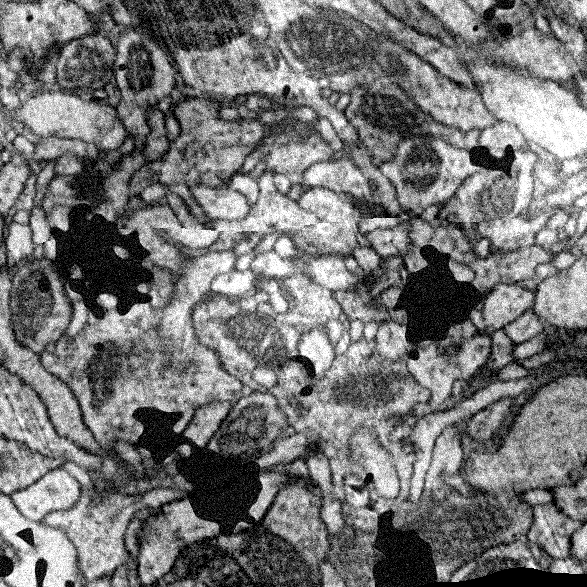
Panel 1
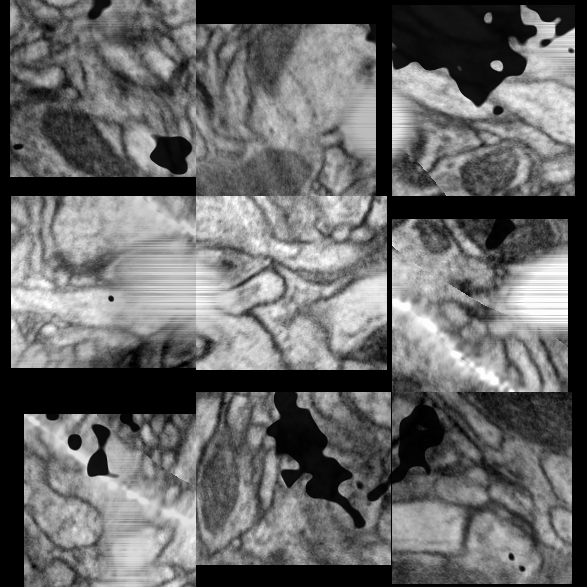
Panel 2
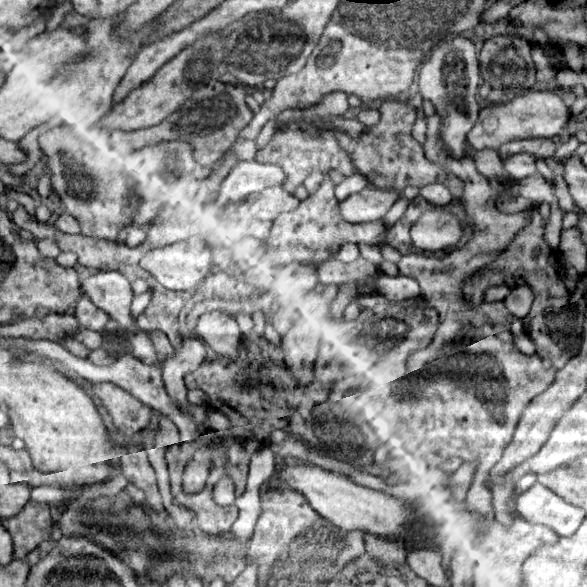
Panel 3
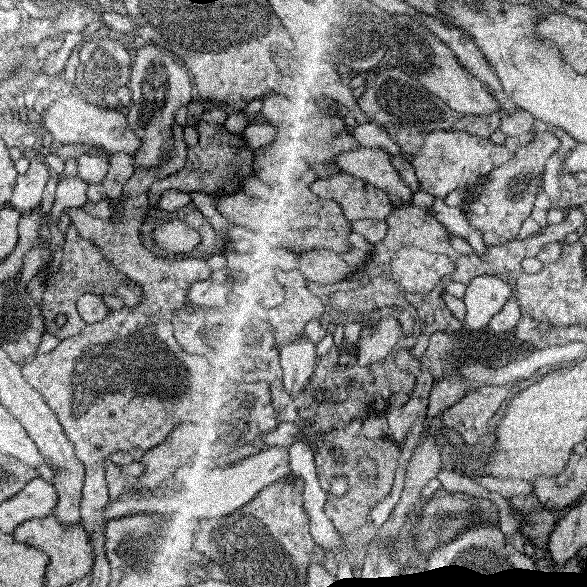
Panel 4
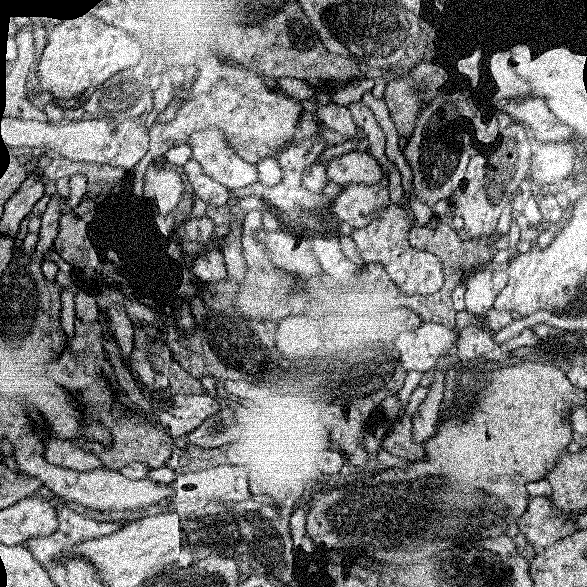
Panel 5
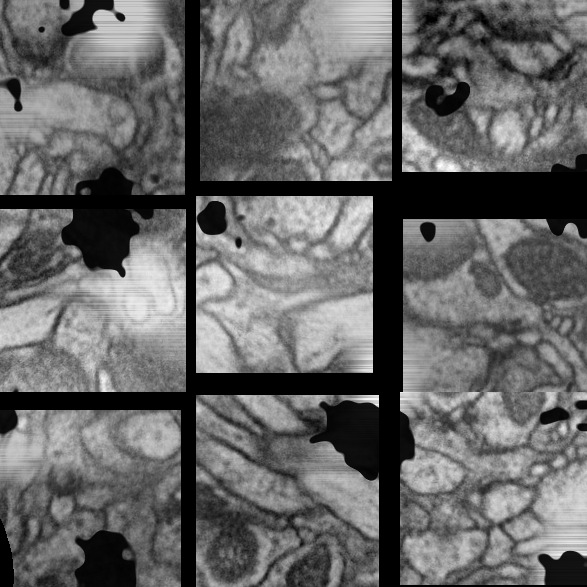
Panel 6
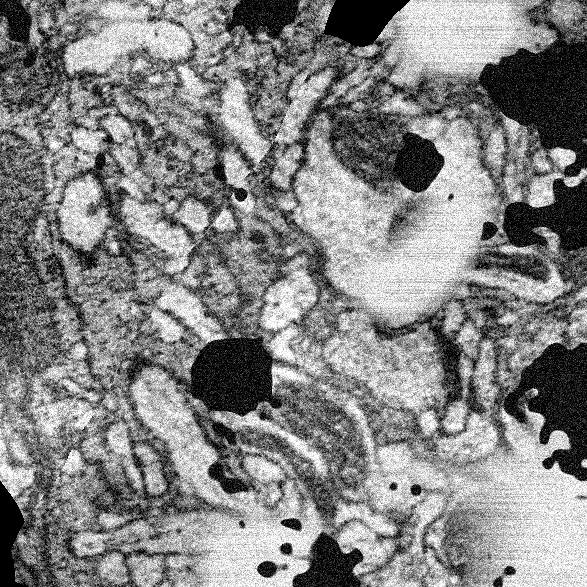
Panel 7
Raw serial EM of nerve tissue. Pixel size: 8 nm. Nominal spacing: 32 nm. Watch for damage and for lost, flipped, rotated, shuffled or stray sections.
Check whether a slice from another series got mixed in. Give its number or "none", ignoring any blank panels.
7

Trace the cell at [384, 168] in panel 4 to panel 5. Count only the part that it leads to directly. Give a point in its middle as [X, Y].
[363, 168]

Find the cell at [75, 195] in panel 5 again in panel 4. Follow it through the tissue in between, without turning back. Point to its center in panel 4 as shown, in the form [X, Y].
[93, 168]

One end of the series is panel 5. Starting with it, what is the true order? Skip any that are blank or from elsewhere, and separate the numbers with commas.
5, 2, 6, 1, 3, 4

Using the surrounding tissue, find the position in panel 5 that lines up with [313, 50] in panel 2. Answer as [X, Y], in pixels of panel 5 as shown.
[515, 397]

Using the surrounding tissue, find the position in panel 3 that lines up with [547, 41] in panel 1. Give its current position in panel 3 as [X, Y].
[45, 43]

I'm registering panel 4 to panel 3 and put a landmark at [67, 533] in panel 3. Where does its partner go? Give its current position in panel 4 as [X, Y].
[495, 528]

